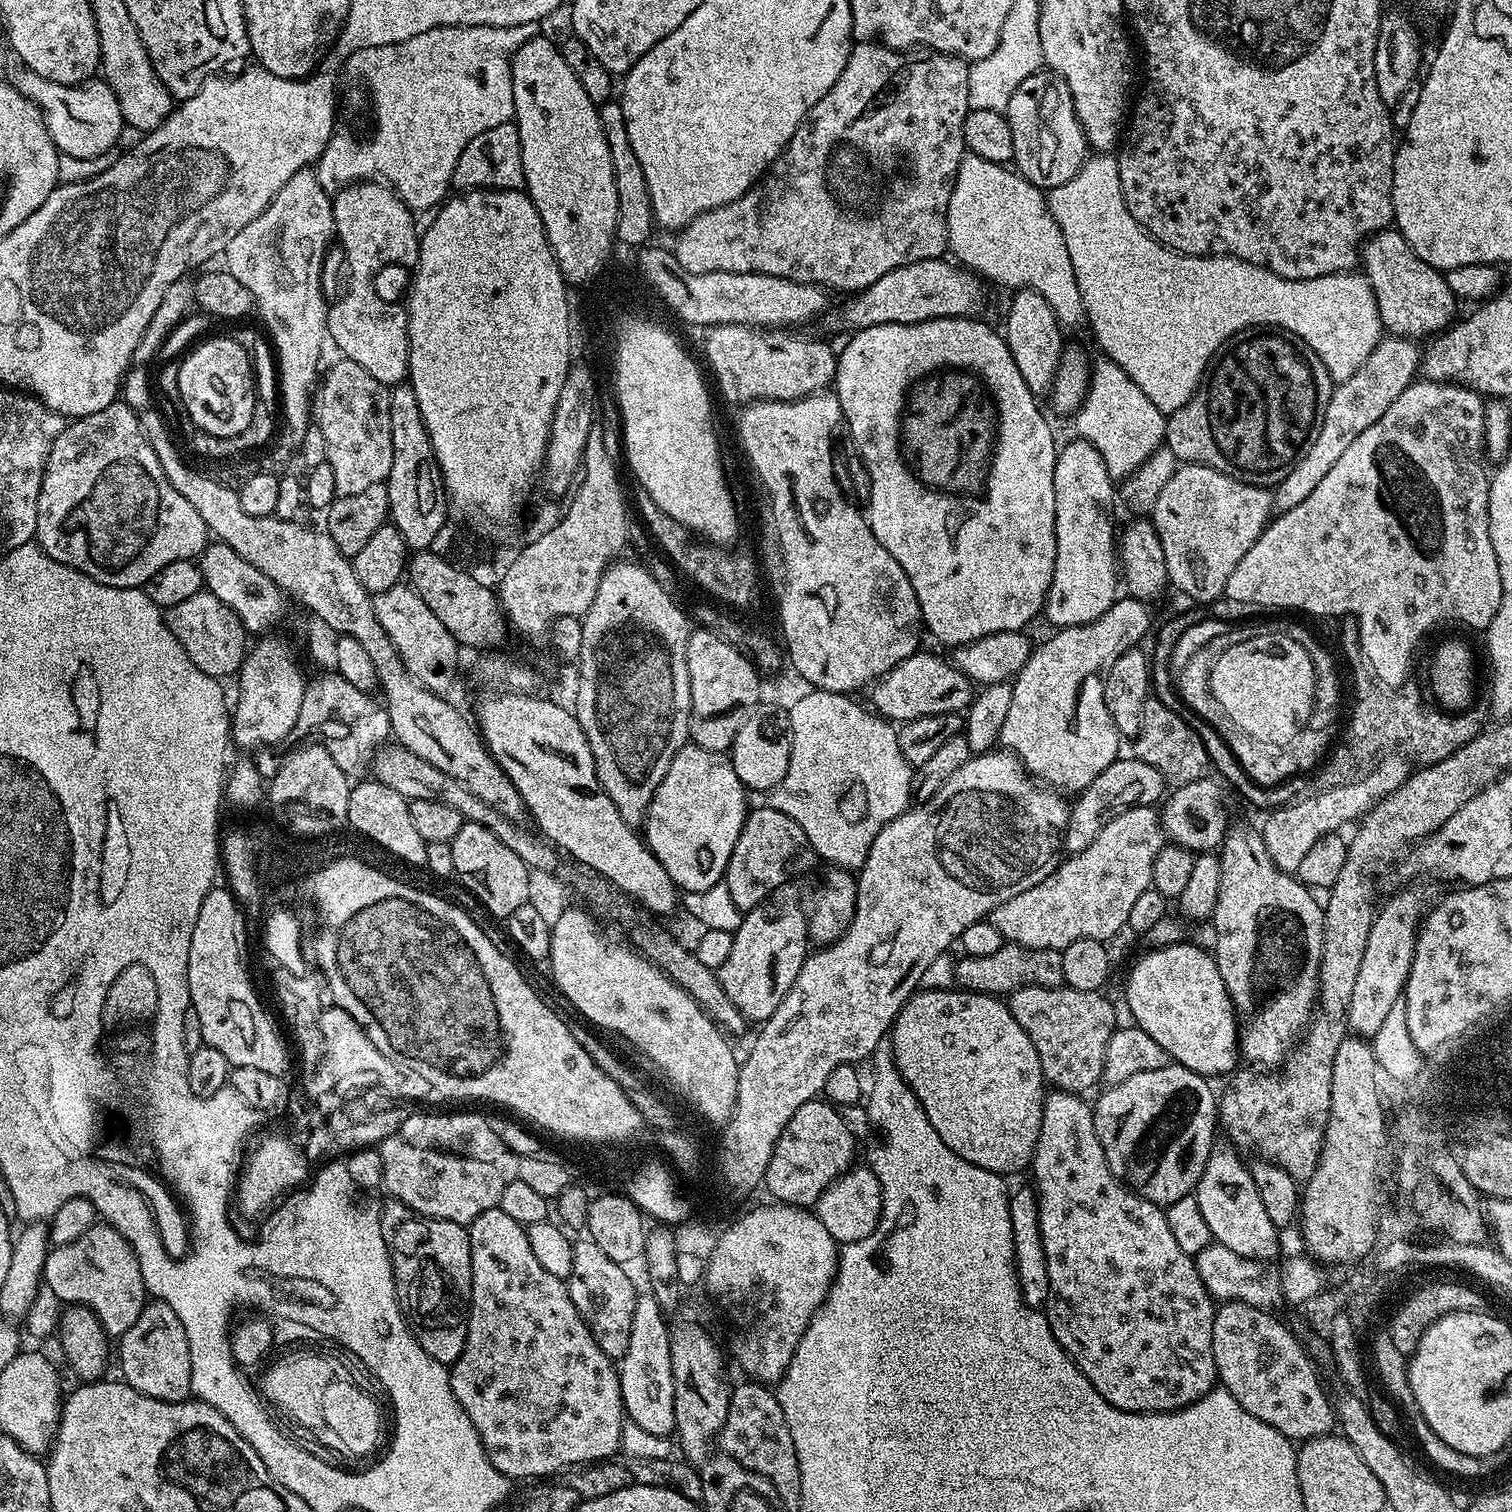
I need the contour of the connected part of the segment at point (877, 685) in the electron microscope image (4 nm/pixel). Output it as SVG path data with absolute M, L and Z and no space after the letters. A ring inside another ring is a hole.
M917 650L910 658L906 658L902 662L898 662L898 666L890 669L886 675L881 676L879 680L871 685L872 692L871 707L875 709L879 715L883 716L889 722L903 722L905 720L913 720L914 718L926 718L930 714L946 714L947 712L963 713L968 705L972 703L974 695L974 685L968 679L966 674L962 674L962 670L958 670L951 659L935 656L932 652L924 652L925 650Z

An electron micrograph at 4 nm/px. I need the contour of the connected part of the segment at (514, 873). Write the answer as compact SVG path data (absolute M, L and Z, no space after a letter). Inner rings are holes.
M466 822L454 834L451 842L454 854L454 873L484 903L484 908L492 916L507 918L518 910L518 906L529 903L528 886L530 869L486 826Z

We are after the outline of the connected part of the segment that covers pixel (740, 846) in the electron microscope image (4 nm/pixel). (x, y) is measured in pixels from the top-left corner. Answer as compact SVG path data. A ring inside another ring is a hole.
M777 814L771 818L773 820L745 820L742 834L738 834L738 842L734 842L734 854L730 854L728 868L724 871L722 883L730 890L734 906L742 910L758 906L775 888L796 878L792 876L802 875L818 860L798 822Z

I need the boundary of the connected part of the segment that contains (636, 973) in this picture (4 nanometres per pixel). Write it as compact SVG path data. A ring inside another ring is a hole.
M572 906L565 907L558 922L550 925L552 941L548 960L552 964L552 980L557 990L585 1016L583 1019L589 1025L597 1024L592 1026L617 1032L625 1036L634 1047L641 1048L664 1071L665 1078L696 1107L698 1115L705 1116L712 1124L727 1125L736 1105L740 1073L738 1056L736 1060L728 1045L729 1037L702 1011L700 1004L690 998L686 990L679 988L648 957L641 956L631 947L628 949L620 944L608 944L599 926L592 921L593 913L589 912Z

